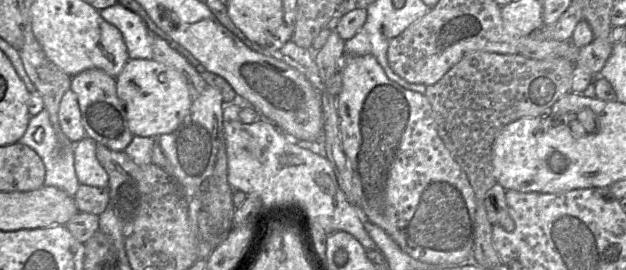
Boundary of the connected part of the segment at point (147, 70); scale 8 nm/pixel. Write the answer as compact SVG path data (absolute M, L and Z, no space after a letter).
M129 59L115 78L117 96L123 102L134 136L156 138L174 132L188 115L192 98L183 77L154 59Z

